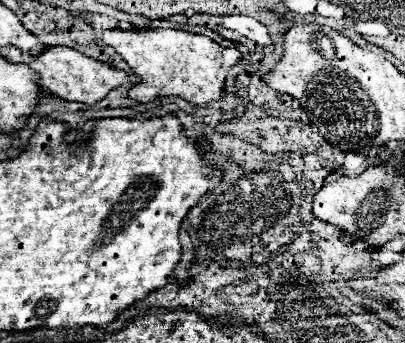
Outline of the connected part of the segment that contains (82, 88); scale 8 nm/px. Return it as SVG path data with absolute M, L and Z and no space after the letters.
M46 47L40 55L36 55L28 63L28 67L38 73L38 77L40 77L38 83L44 91L48 91L56 97L62 97L66 101L82 101L86 105L94 105L96 101L104 99L108 95L108 91L118 85L140 81L140 79L136 79L136 75L128 75L124 71L118 71L118 69L114 69L102 61L90 59L70 47Z

